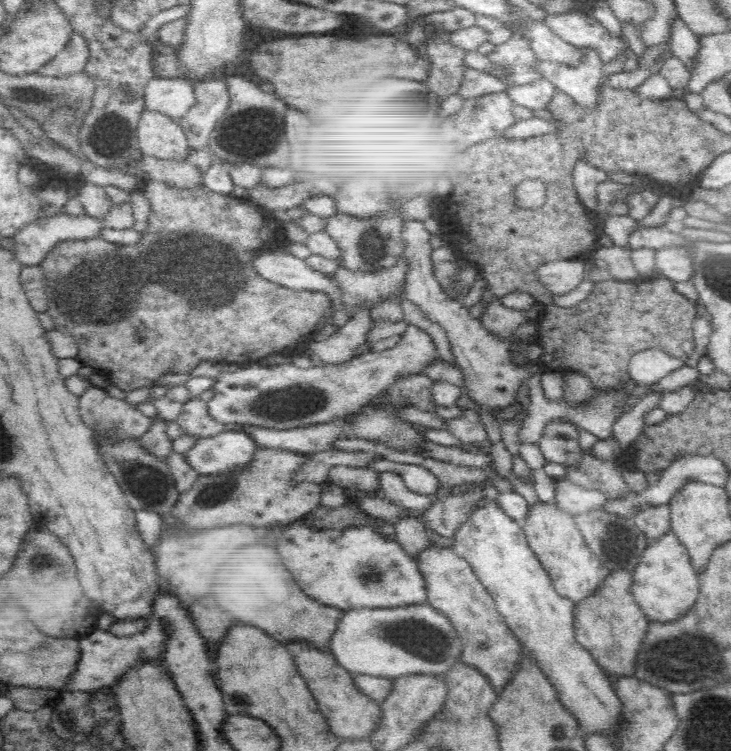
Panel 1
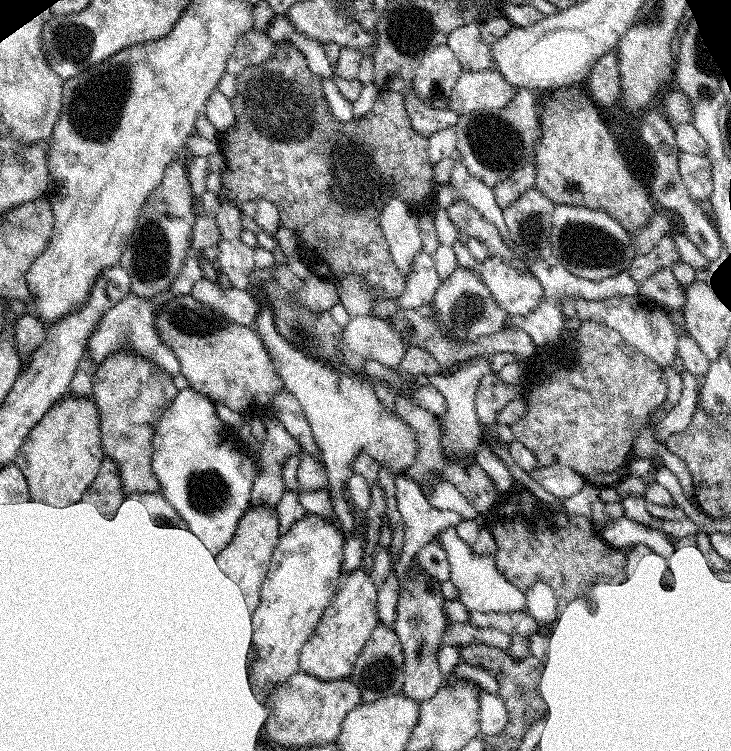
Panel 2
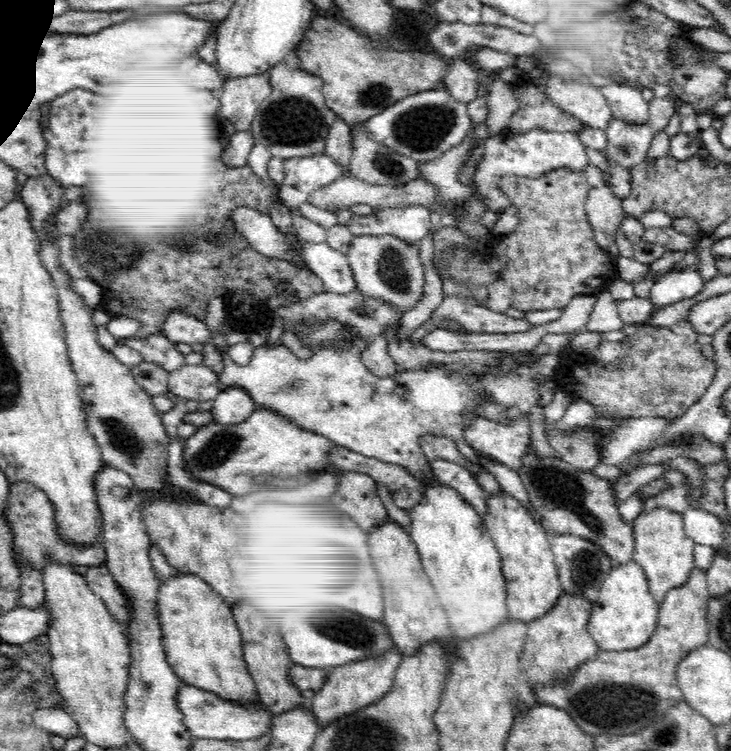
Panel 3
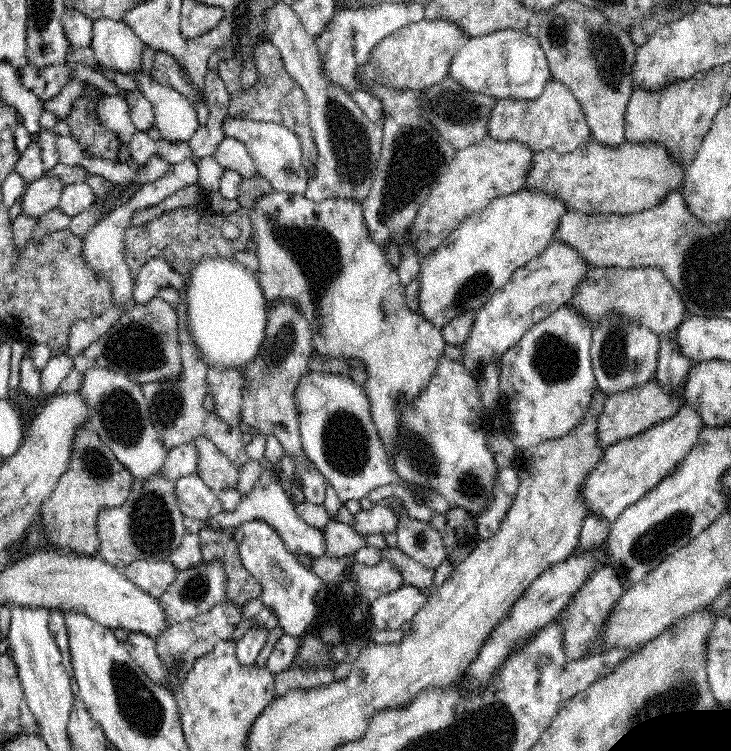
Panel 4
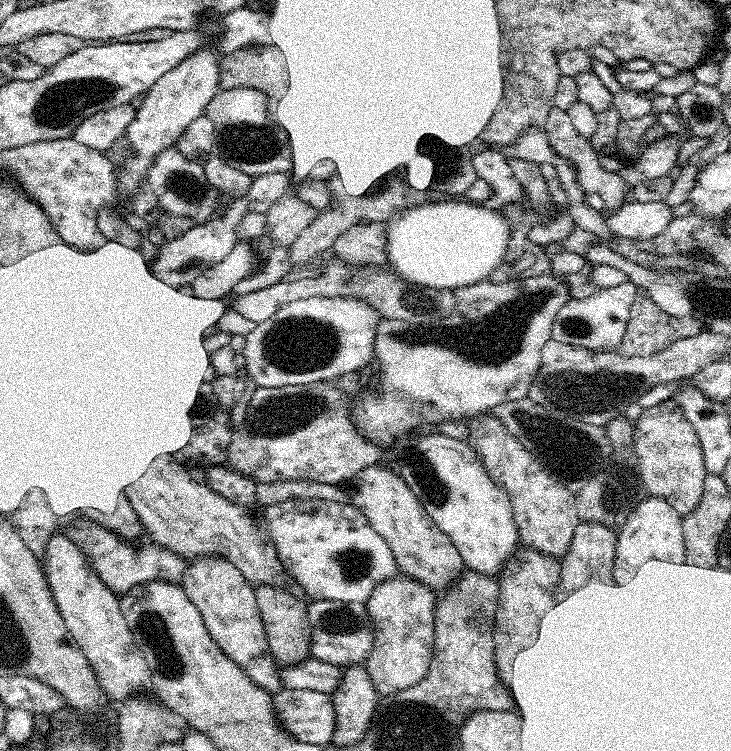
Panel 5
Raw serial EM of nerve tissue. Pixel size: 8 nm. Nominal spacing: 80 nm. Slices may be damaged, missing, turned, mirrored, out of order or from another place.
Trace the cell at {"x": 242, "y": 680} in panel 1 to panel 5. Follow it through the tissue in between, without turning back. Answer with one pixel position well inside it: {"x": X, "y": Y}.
{"x": 230, "y": 607}

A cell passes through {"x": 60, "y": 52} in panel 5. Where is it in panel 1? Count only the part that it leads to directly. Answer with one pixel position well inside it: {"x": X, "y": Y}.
{"x": 36, "y": 37}

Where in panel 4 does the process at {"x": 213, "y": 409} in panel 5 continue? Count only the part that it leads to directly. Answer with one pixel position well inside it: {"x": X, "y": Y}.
{"x": 419, "y": 538}

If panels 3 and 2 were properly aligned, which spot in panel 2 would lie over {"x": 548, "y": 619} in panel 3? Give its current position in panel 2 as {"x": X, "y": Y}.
{"x": 324, "y": 677}

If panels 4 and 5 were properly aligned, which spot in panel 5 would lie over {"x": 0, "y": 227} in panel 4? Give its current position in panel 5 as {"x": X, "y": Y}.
{"x": 564, "y": 35}

